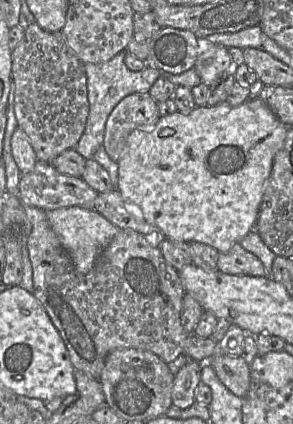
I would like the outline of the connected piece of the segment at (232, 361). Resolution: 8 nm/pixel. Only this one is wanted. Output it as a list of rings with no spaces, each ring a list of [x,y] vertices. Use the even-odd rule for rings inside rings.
[[[213,354],[210,362],[205,364],[210,364],[220,381],[233,394],[240,398],[247,395],[250,386],[250,367],[241,356]]]

